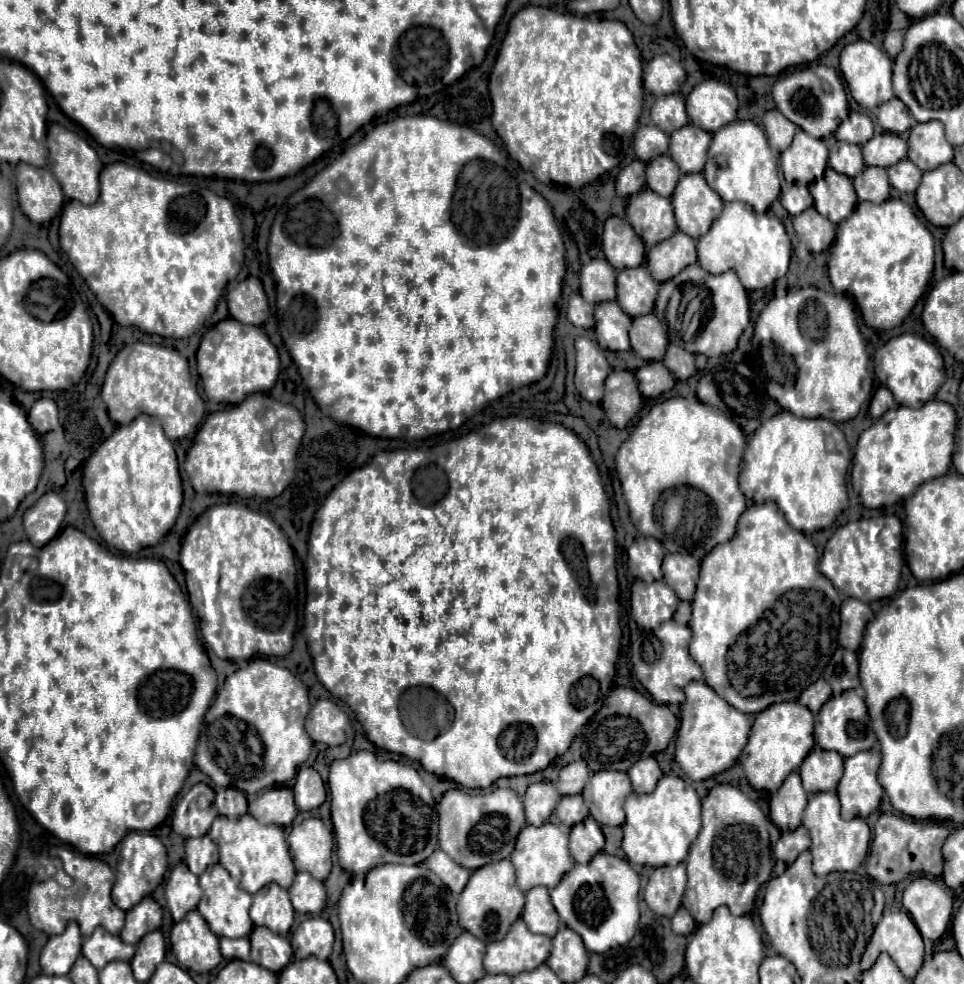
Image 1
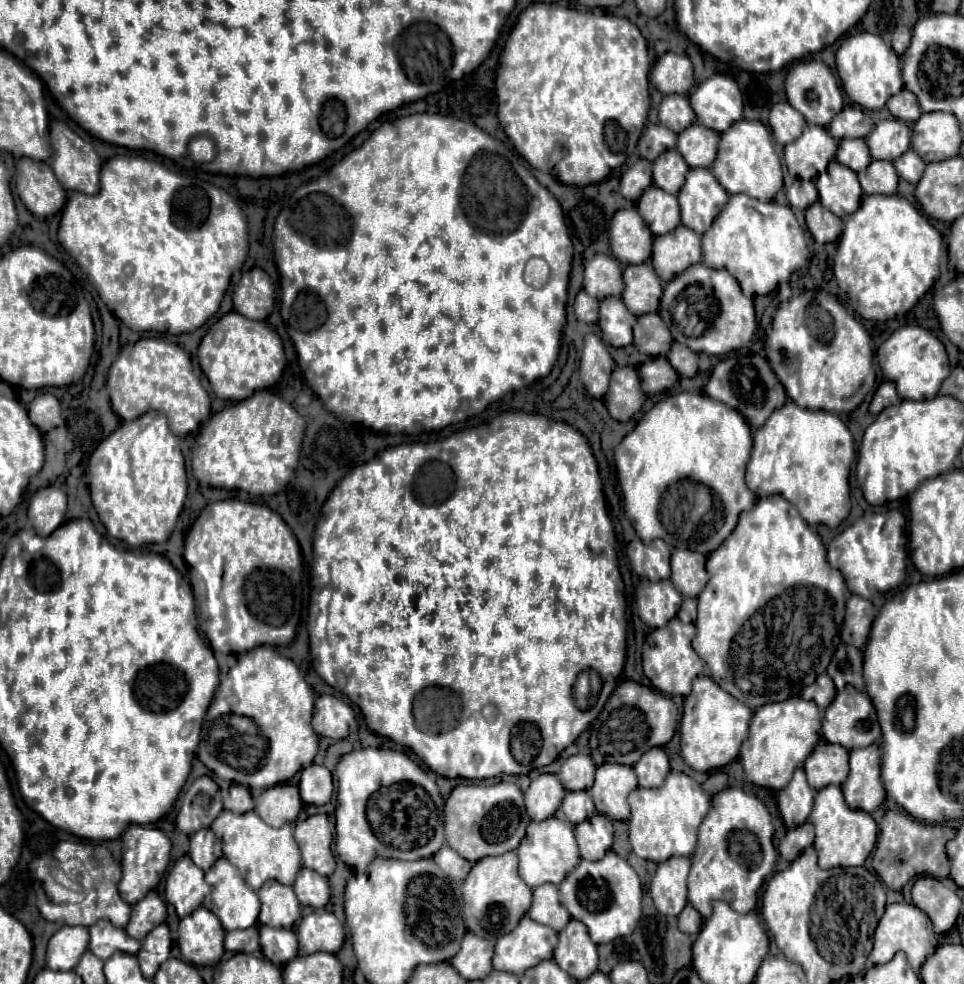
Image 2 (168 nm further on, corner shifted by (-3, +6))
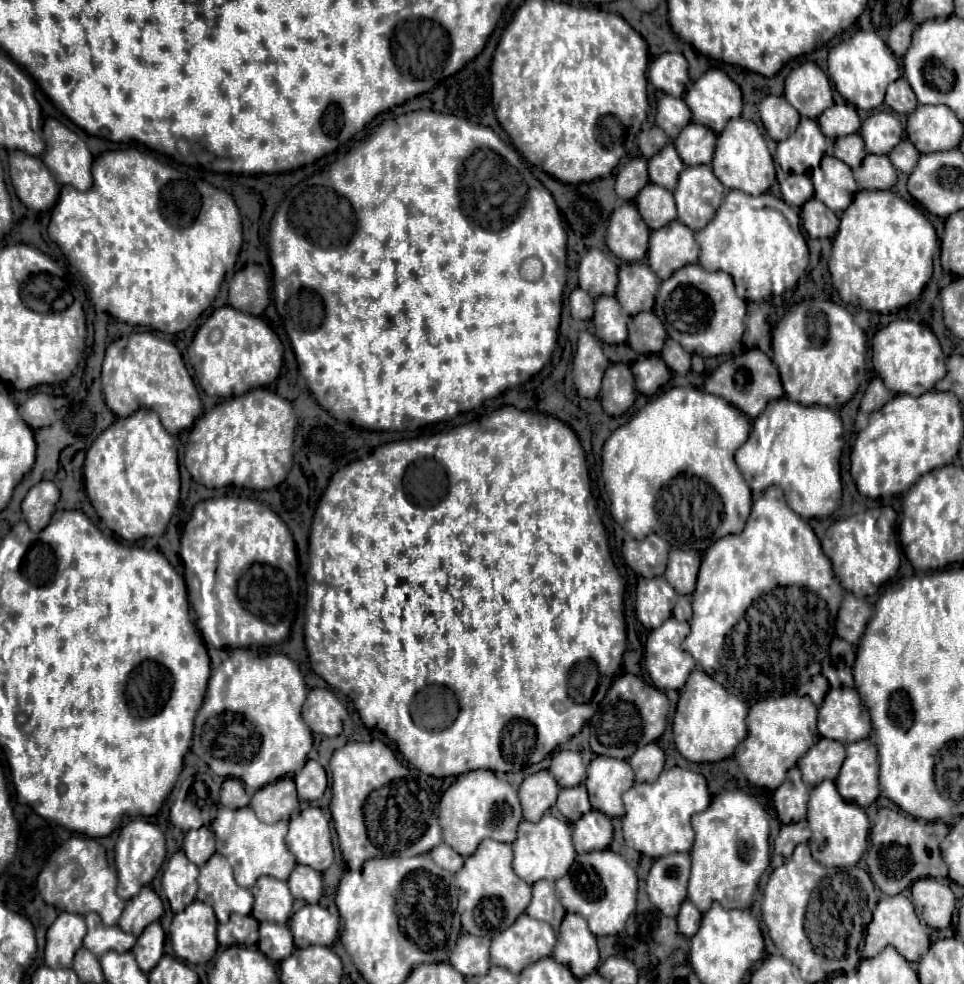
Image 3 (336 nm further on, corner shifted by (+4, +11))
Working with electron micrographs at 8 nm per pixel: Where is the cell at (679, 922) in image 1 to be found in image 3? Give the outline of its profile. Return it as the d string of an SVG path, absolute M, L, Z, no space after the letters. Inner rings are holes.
M684 900L682 906L680 906L680 912L678 912L676 920L678 920L678 932L690 938L690 936L694 936L698 932L702 914L696 910L696 906L690 900Z

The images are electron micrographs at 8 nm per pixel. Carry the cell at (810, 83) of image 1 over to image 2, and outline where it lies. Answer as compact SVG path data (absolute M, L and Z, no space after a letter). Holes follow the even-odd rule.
M819 59L801 61L789 69L789 73L785 77L785 95L787 95L787 103L791 107L795 107L805 117L807 123L813 123L813 125L827 127L831 123L831 119L843 107L843 93L841 93L839 81L831 73L829 65L825 65Z

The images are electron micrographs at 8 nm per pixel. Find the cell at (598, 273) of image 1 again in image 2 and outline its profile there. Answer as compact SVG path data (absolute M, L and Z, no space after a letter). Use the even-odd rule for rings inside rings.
M595 255L585 265L583 289L595 299L605 299L611 295L619 297L623 291L619 261L611 255Z

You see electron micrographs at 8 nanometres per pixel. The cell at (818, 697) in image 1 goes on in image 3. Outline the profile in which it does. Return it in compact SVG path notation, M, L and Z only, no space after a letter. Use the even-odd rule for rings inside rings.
M822 674L814 676L810 682L806 682L804 686L798 688L798 694L800 694L800 696L808 696L816 706L822 704L826 692L828 692L828 680L826 680Z

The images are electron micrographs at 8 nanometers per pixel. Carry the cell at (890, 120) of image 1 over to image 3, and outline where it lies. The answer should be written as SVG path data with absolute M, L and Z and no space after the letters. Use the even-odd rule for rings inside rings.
M898 78L896 82L892 82L886 90L886 104L898 112L898 114L910 114L918 102L916 102L916 94L912 92L908 80Z

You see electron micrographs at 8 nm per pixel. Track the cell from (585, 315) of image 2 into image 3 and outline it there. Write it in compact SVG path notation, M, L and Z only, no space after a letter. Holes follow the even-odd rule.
M576 288L570 294L570 312L574 320L590 320L594 314L594 298L588 292Z

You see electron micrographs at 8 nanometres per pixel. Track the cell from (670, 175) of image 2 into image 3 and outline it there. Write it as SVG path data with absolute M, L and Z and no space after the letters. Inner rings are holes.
M668 142L656 156L648 160L648 172L650 172L650 182L674 190L680 172L684 170L684 162L680 160L676 148L672 142Z

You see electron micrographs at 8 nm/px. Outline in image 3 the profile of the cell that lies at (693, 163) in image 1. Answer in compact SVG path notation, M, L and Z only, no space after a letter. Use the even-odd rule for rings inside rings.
M690 122L674 140L674 146L686 166L710 164L716 148L716 134L702 124Z

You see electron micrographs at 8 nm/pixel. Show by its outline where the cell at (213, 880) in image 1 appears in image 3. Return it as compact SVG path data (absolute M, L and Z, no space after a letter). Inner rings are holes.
M214 854L204 866L200 866L198 884L198 898L214 908L220 924L228 922L232 914L252 912L252 894L236 884L232 866L224 856Z

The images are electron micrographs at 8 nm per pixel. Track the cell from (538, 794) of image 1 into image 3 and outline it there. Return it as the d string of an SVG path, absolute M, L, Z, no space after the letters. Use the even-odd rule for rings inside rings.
M540 770L528 776L518 788L524 820L528 822L540 820L544 812L556 802L558 792L560 792L560 786L556 784L554 776L548 770Z

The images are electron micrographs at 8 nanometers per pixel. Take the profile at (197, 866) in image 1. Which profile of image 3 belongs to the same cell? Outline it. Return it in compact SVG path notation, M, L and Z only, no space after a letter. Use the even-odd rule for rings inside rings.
M204 826L204 828L198 828L198 830L186 832L186 836L184 836L184 854L196 866L202 866L216 852L214 844L216 844L214 832Z

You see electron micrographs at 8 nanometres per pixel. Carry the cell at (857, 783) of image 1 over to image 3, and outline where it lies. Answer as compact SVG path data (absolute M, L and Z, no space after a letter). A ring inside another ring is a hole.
M870 740L846 746L846 760L836 778L836 788L846 802L862 808L878 798L878 754Z

